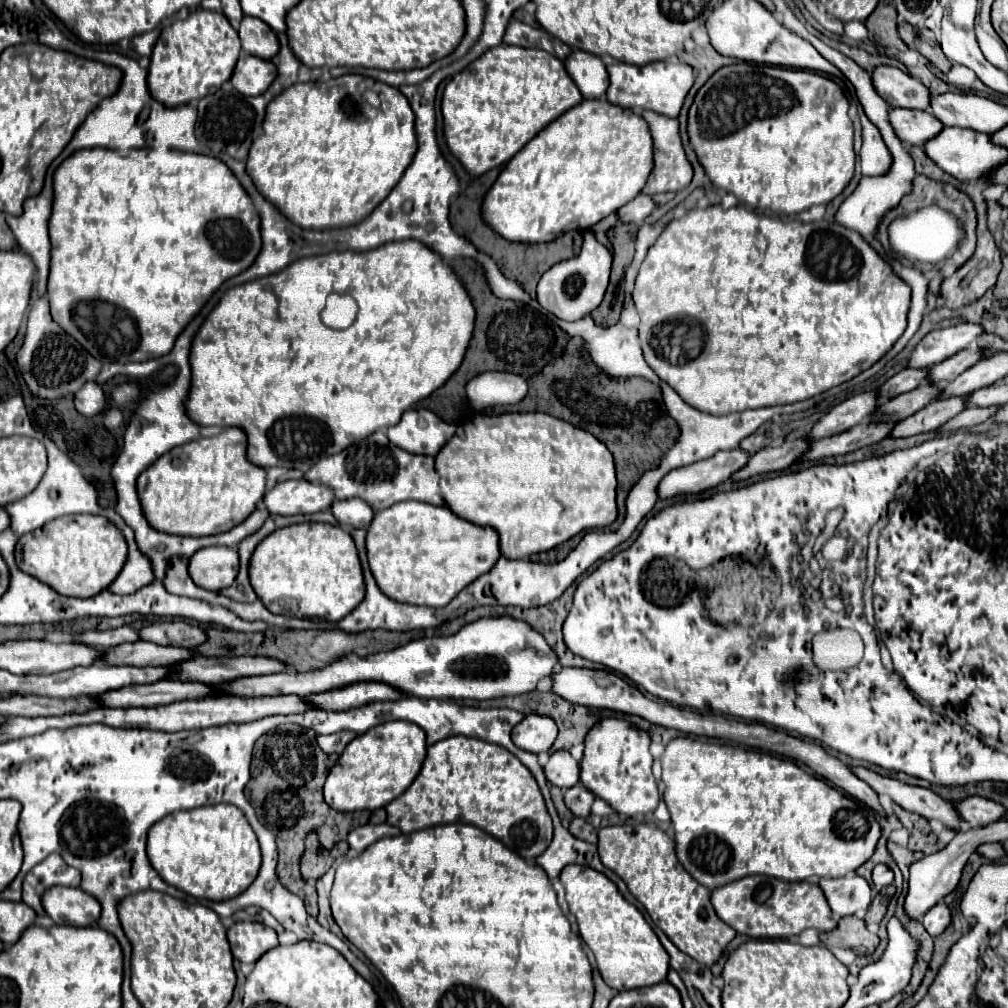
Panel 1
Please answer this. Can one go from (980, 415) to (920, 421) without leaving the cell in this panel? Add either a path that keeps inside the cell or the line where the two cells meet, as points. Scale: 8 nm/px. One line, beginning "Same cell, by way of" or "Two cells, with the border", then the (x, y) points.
Two cells, with the border (939, 431), (943, 424), (958, 416), (963, 410), (966, 410), (967, 406)

